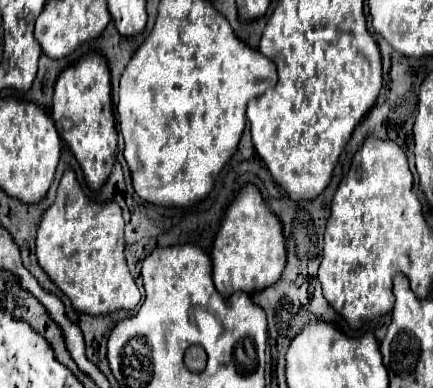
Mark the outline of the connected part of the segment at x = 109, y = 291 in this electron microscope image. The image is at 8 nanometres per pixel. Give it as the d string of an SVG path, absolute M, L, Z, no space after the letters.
M71 168L65 170L55 202L43 212L37 226L37 260L77 312L109 314L121 308L131 310L139 304L141 294L129 272L123 250L121 206L113 200L89 200L81 190L75 172Z

